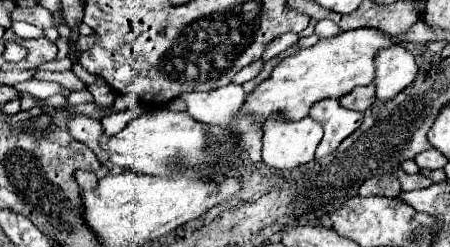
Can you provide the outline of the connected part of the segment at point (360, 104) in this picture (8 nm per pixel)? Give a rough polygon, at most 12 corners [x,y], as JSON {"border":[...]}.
{"border":[[374,83],[338,99],[342,107],[366,111],[376,101]]}

